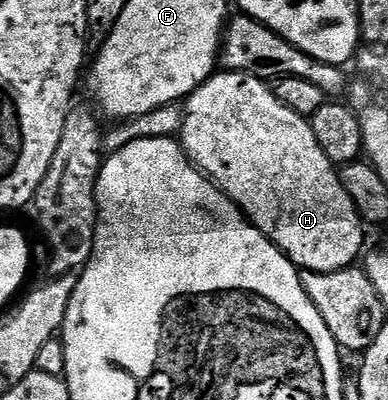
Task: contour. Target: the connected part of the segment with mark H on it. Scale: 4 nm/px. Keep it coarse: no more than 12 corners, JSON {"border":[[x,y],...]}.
{"border":[[218,71],[179,143],[291,263],[358,263],[367,228],[308,119]]}

